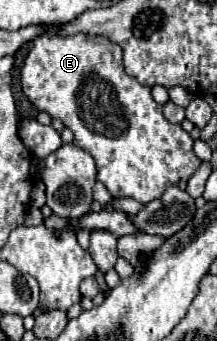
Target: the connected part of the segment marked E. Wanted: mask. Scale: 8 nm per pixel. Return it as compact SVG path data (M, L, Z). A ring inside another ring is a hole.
M57 31L43 33L33 41L33 49L23 63L21 85L27 99L39 111L59 117L63 125L73 131L73 143L91 153L97 165L97 181L103 183L113 197L131 197L149 203L177 181L187 181L201 165L201 159L193 153L191 135L185 133L181 125L173 125L163 117L163 109L153 101L151 89L125 73L123 49L105 37L85 33L63 37Z

